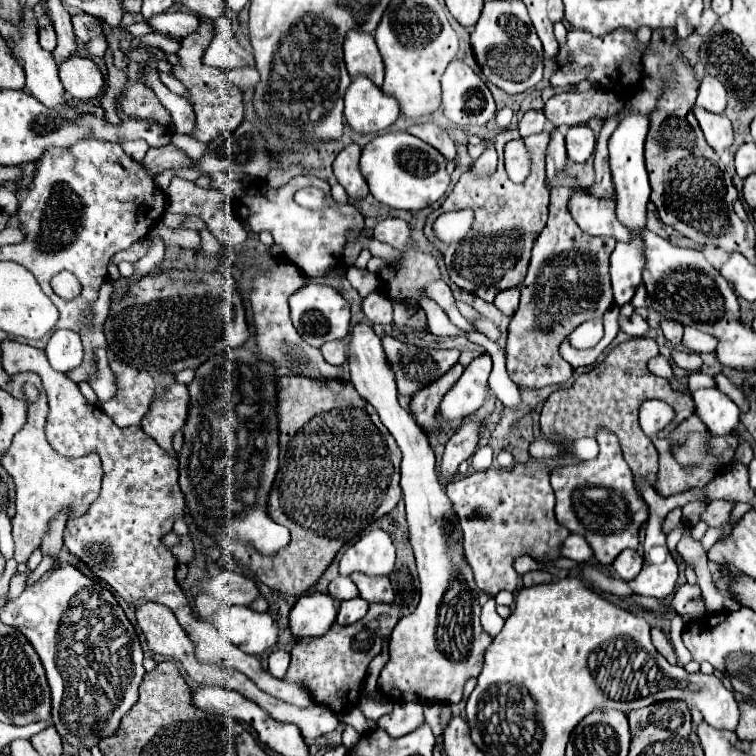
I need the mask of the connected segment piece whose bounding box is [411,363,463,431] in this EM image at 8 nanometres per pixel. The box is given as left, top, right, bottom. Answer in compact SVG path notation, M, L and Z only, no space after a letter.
M453 365L439 381L433 381L431 385L423 387L411 397L411 407L415 407L415 419L417 423L427 423L427 431L437 431L437 409L443 399L443 395L455 385L455 381L461 377L463 365Z

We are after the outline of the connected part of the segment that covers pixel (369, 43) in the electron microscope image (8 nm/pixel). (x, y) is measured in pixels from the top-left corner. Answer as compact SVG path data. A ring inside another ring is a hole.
M355 29L349 31L345 35L343 53L345 53L347 71L353 79L357 75L367 75L377 87L383 85L383 61L373 35Z

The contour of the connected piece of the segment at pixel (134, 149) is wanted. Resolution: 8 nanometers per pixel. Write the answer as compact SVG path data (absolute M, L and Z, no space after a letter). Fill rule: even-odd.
M125 141L125 143L121 143L121 147L125 149L125 153L133 159L133 161L141 161L143 157L145 157L145 153L149 151L149 145L147 145L147 141Z

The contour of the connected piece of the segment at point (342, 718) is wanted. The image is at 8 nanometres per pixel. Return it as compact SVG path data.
M357 707L347 711L347 713L341 713L341 715L338 715L338 719L342 723L355 727L359 733L367 733L367 731L373 731L377 728L377 723L365 718Z

